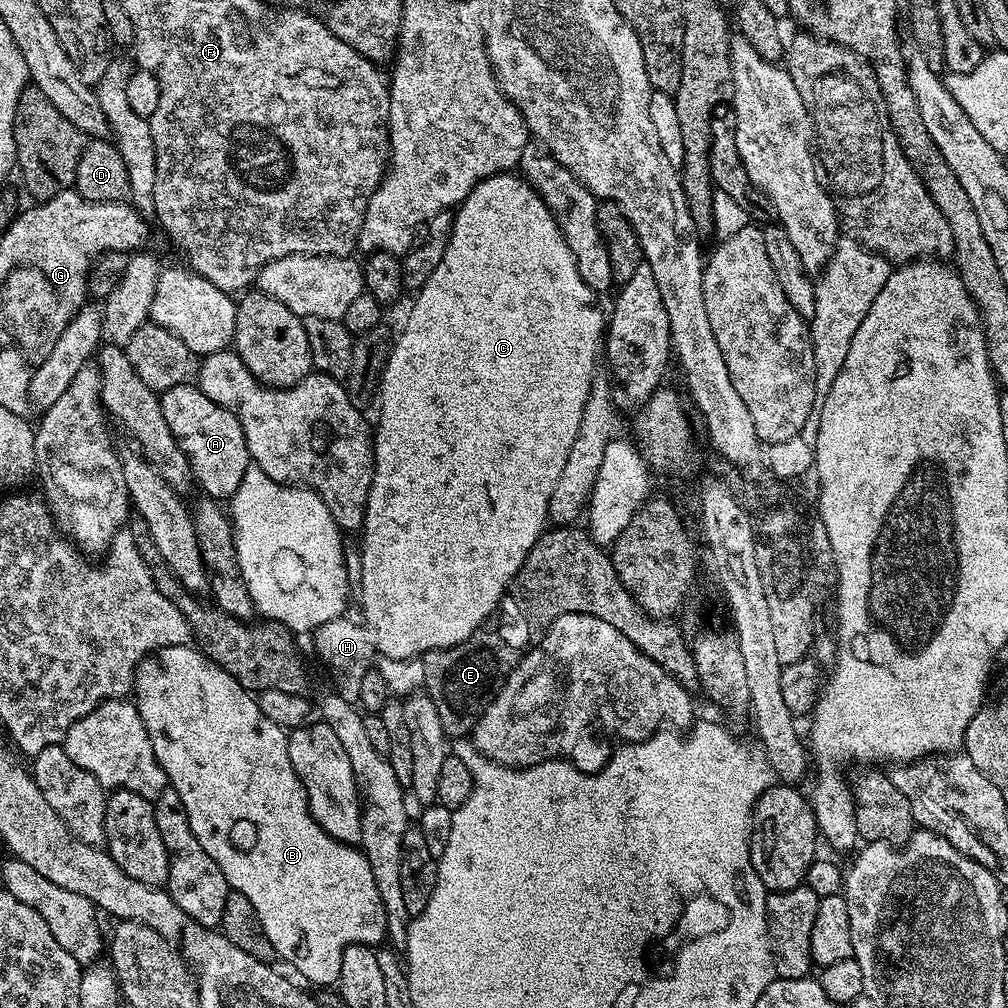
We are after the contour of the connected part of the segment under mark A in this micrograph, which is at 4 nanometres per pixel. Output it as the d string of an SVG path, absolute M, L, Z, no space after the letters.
M192 382L170 386L170 390L159 393L159 398L170 434L174 434L186 454L195 483L204 491L201 493L217 502L231 501L250 466L246 434L238 418L228 408L218 406L214 398L202 394L200 387Z

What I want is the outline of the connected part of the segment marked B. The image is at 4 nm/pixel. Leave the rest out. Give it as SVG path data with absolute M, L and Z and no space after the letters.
M187 643L160 648L136 667L134 703L146 726L146 734L150 734L154 754L168 776L169 785L182 798L182 806L186 806L186 818L190 818L190 830L194 830L194 838L198 838L198 842L202 842L202 850L206 850L206 854L210 854L210 858L218 862L218 870L222 870L229 889L246 894L246 898L250 898L250 906L254 906L254 914L258 914L258 922L266 938L270 938L281 961L293 964L312 984L335 985L340 978L342 954L346 946L351 944L380 946L385 943L388 935L386 910L382 906L382 897L378 894L378 882L374 882L374 870L370 870L370 862L359 847L336 841L311 816L306 790L290 762L290 753L287 749L289 733L262 712L253 693L243 688L233 676L226 674L226 670L222 670L222 666L218 666L204 655L199 647Z

